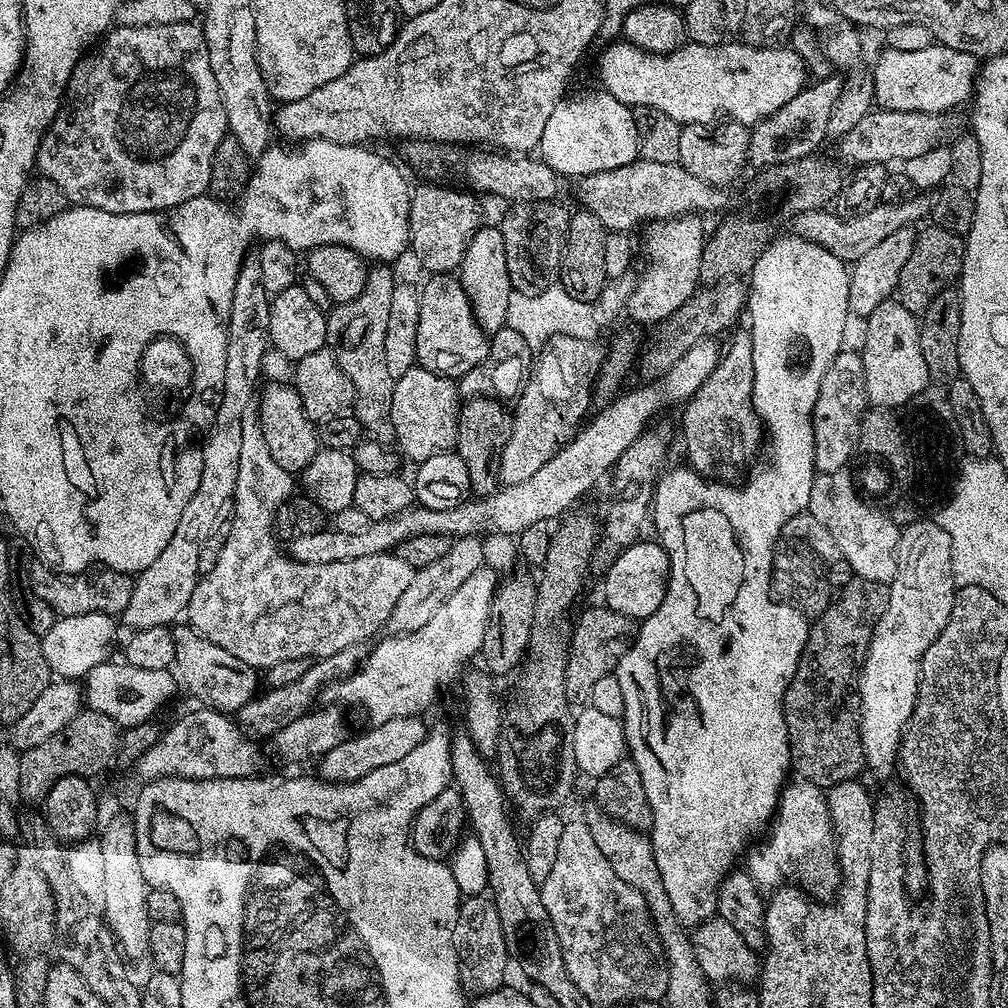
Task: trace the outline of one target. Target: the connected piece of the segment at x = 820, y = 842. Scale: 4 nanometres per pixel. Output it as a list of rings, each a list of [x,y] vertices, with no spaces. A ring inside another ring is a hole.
[[[796,778],[785,783],[780,803],[776,805],[776,815],[772,817],[766,835],[756,843],[747,849],[746,871],[757,889],[775,890],[789,882],[797,882],[802,886],[808,884],[818,895],[815,897],[824,898],[832,887],[833,891],[841,883],[838,841],[836,829],[832,827],[828,798],[825,789],[814,782]]]

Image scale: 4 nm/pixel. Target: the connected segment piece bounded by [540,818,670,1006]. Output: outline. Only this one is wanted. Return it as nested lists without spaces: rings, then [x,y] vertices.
[[[569,819],[565,823],[558,842],[554,870],[550,870],[550,878],[540,885],[540,897],[558,934],[562,958],[566,958],[566,970],[570,978],[574,978],[574,986],[578,986],[578,990],[582,990],[584,997],[593,1005],[624,1004],[627,1000],[663,1001],[667,997],[670,974],[667,963],[662,962],[665,959],[664,945],[652,924],[652,915],[644,896],[614,874],[614,866],[606,862],[606,854],[598,850],[598,842],[590,838],[590,830],[583,819]]]

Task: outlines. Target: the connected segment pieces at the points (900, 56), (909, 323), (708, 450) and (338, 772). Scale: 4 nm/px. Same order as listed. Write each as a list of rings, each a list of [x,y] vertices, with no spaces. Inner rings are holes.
[[[933,42],[926,50],[894,50],[885,47],[872,68],[870,87],[874,100],[886,111],[949,113],[950,108],[973,95],[978,60],[971,52],[956,52]]]
[[[889,298],[878,306],[866,318],[868,324],[864,328],[864,377],[866,378],[866,394],[869,405],[877,408],[891,408],[900,410],[903,404],[915,401],[930,383],[926,370],[926,358],[922,358],[922,342],[920,341],[920,325],[917,317],[906,306],[900,304],[899,299]]]
[[[737,327],[723,345],[720,361],[714,366],[710,378],[683,405],[678,432],[684,435],[684,448],[688,451],[687,463],[693,472],[709,480],[731,481],[740,467],[751,458],[752,452],[761,451],[766,432],[760,415],[752,404],[754,386],[754,346],[747,327]]]
[[[417,716],[394,718],[390,719],[389,722],[371,725],[369,727],[370,730],[356,736],[346,736],[337,743],[332,750],[328,751],[326,755],[319,759],[319,777],[329,783],[348,783],[360,777],[364,777],[366,774],[370,773],[371,770],[376,770],[381,766],[393,765],[394,762],[398,762],[399,759],[406,758],[407,754],[410,754],[411,750],[414,750],[415,746],[420,745],[427,736],[428,726],[427,723],[424,724],[422,721],[423,719]]]

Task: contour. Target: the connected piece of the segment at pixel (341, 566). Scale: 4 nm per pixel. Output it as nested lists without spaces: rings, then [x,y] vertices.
[[[250,406],[246,410],[242,410],[242,450],[238,461],[238,486],[236,487],[234,511],[231,513],[230,523],[226,528],[228,537],[222,546],[222,554],[218,554],[218,562],[214,562],[214,570],[203,573],[200,579],[196,581],[196,589],[188,603],[186,620],[201,636],[218,646],[222,646],[222,650],[230,650],[230,654],[234,654],[234,658],[242,658],[242,662],[246,662],[250,667],[257,670],[273,668],[278,662],[286,662],[290,658],[306,658],[307,656],[319,658],[338,654],[338,650],[346,650],[346,646],[371,641],[377,635],[375,632],[387,625],[390,614],[394,614],[394,606],[398,606],[398,598],[402,598],[406,586],[410,586],[414,571],[409,564],[402,562],[402,558],[398,558],[392,552],[370,554],[346,562],[326,562],[325,564],[307,564],[293,560],[282,547],[281,541],[276,539],[274,531],[276,511],[293,495],[292,480],[294,480],[293,473],[282,470],[282,466],[278,466],[278,462],[274,462],[274,458],[270,458],[270,449],[266,446],[266,438],[262,434],[262,426],[260,425],[259,407]]]

